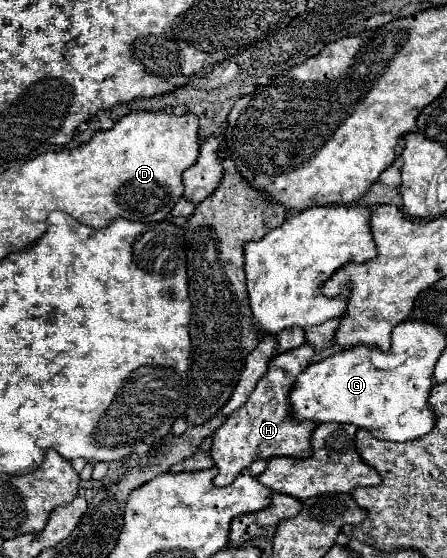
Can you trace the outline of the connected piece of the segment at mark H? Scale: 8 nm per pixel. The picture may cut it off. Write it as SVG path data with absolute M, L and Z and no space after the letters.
M310 344L274 356L268 364L268 372L258 380L248 402L240 406L236 412L232 412L228 420L212 434L214 442L210 456L218 468L218 474L214 478L216 486L232 484L234 478L254 460L260 458L268 460L274 456L304 458L312 454L310 436L312 430L316 428L316 422L296 422L290 414L290 402L288 402L288 394L296 382L296 376L308 368L312 356L314 348Z

